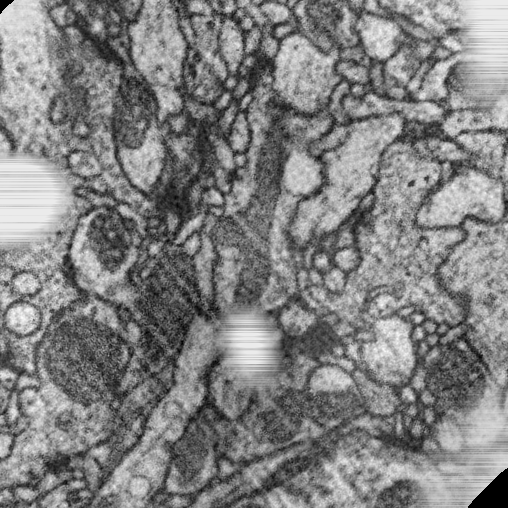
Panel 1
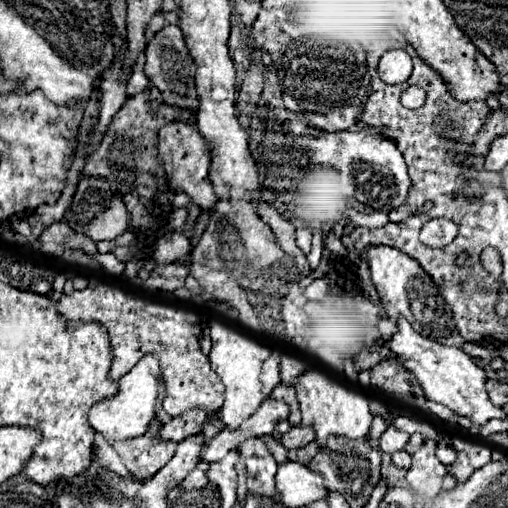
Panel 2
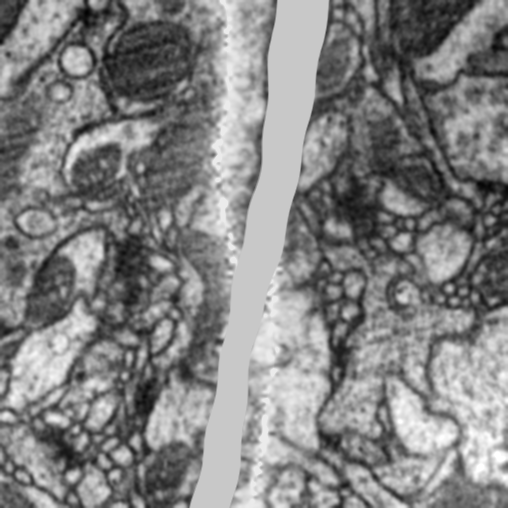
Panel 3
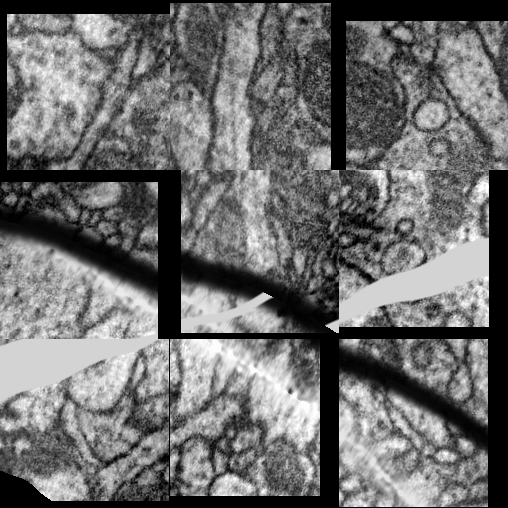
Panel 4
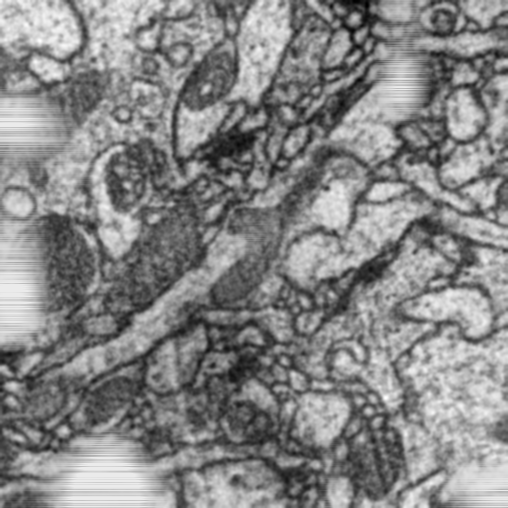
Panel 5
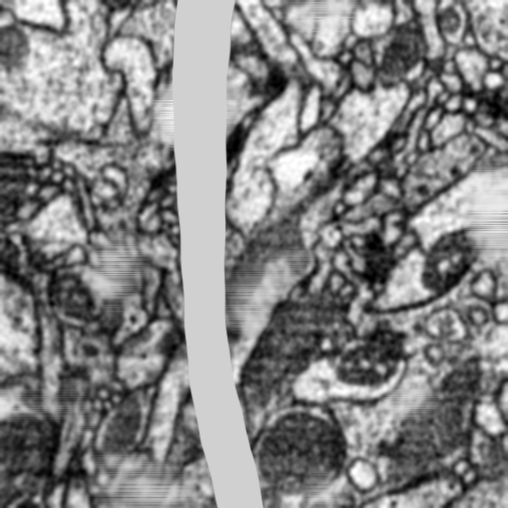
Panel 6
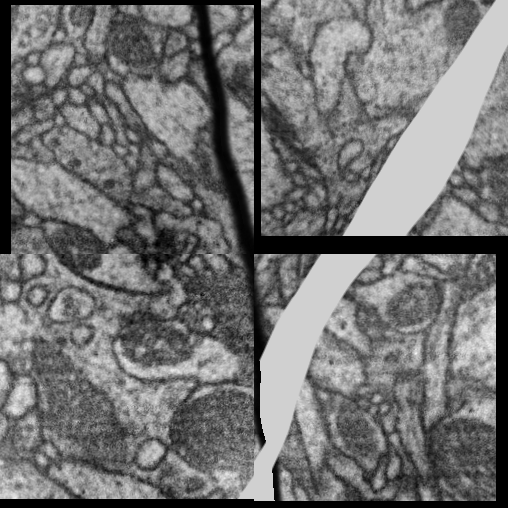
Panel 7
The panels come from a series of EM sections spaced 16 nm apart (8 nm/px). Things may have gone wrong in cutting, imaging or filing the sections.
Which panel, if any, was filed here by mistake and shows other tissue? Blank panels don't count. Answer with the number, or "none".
none

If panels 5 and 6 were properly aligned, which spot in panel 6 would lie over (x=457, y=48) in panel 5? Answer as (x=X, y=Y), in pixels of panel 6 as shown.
(x=423, y=12)

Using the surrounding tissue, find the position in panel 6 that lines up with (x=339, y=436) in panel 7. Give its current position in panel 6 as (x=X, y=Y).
(x=138, y=431)

